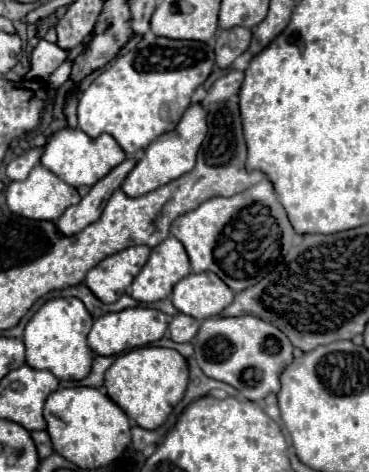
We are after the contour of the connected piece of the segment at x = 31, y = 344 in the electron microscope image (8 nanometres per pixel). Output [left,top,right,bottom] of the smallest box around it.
[23,298,93,380]

